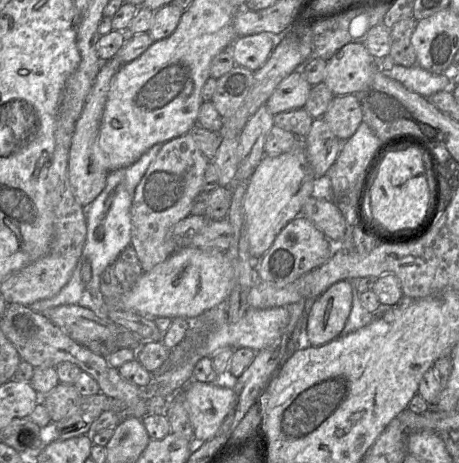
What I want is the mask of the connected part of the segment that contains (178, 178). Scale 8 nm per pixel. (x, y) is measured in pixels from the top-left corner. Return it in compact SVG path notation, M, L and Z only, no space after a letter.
M186 133L163 143L137 185L131 206L131 245L139 258L143 272L148 272L177 251L168 239L168 230L190 215L195 197L202 191L204 172L209 161Z

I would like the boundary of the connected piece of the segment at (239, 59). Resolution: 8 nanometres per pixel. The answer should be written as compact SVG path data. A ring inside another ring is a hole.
M267 32L238 36L230 46L235 64L256 71L269 58L277 38Z

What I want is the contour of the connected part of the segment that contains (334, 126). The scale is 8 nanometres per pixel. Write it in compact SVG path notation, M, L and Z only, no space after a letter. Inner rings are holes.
M335 96L323 116L331 131L341 141L346 141L363 122L363 112L358 96Z

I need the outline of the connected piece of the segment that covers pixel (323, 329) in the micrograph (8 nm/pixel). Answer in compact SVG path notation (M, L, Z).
M341 280L315 298L307 315L308 342L321 346L339 337L352 307L352 283Z

